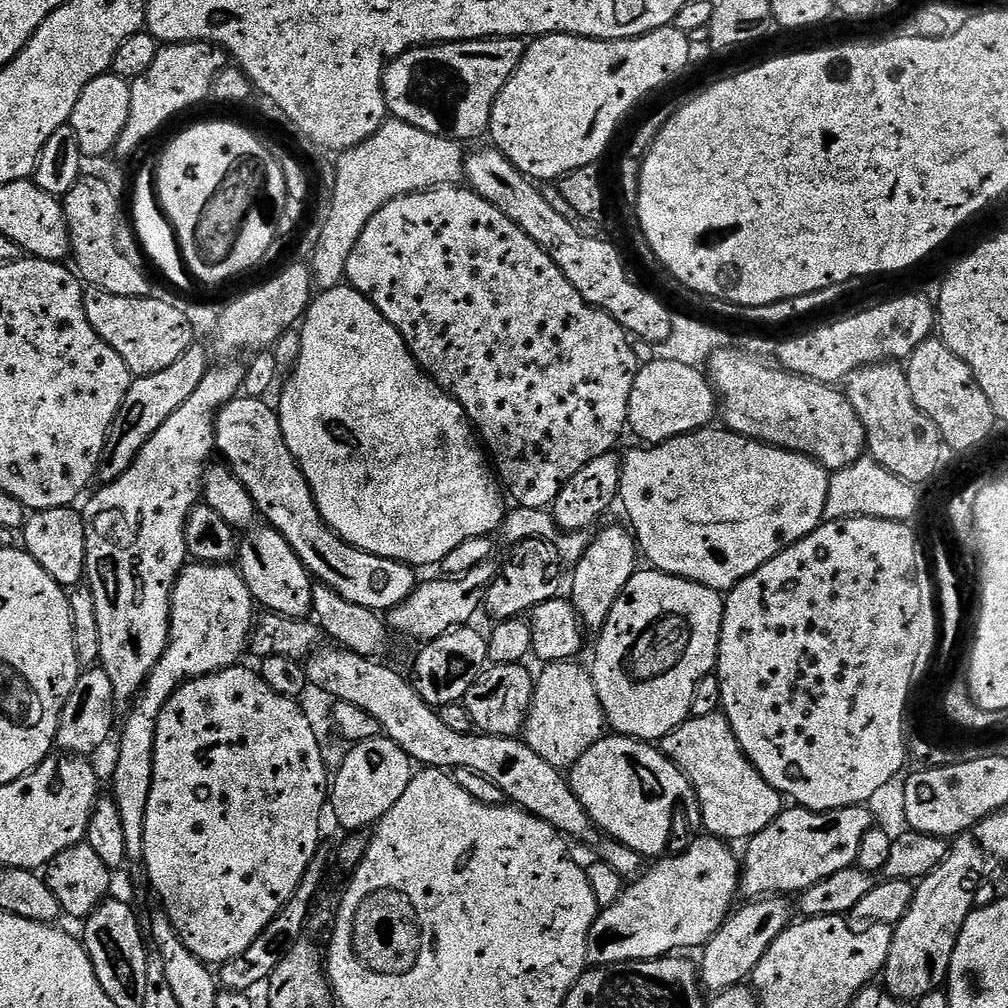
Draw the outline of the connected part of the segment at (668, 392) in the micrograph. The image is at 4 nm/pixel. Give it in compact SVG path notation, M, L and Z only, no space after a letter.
M663 358L652 360L649 364L641 363L637 367L634 386L630 390L627 422L630 432L640 439L637 441L648 446L661 444L663 440L707 428L717 416L718 393L701 369Z

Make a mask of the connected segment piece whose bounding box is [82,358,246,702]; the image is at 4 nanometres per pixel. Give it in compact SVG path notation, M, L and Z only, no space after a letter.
M228 358L224 364L213 363L208 369L208 373L198 382L198 390L194 390L194 394L190 394L190 398L186 398L186 402L182 402L180 409L174 414L170 414L170 418L166 418L166 422L162 422L162 426L158 426L158 430L154 430L154 434L150 438L150 442L146 442L146 446L142 446L142 450L134 458L134 462L126 470L126 474L122 474L114 482L97 487L97 492L91 493L92 501L85 508L82 508L84 518L84 529L86 530L86 584L92 589L94 598L94 606L97 608L97 624L98 633L101 638L100 657L98 659L99 667L104 668L106 675L110 678L113 686L113 692L117 701L131 701L139 696L140 689L148 681L148 675L154 670L154 666L158 666L158 662L162 658L162 654L168 645L168 627L170 626L170 618L172 617L172 587L176 585L176 580L180 576L180 572L184 565L189 563L188 543L186 542L186 534L184 528L188 524L188 514L196 507L202 496L202 481L204 473L209 467L210 461L214 456L216 446L216 418L215 415L223 404L229 404L241 395L244 387L244 379L246 378L246 367L243 363L239 364L239 359Z

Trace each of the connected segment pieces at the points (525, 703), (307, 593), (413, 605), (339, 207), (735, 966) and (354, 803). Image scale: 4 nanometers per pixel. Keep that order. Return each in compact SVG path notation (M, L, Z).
M523 663L519 664L494 664L484 669L470 690L463 698L464 709L470 714L473 725L486 736L514 736L519 737L528 721L528 712L532 709L532 695L536 689L533 673L524 669Z
M271 526L256 527L249 527L238 544L238 571L244 577L253 601L269 612L277 612L295 620L305 619L313 611L313 577L278 529Z
M495 559L482 562L474 566L464 576L455 578L439 578L417 583L414 591L398 606L389 608L386 613L386 624L393 633L405 632L419 642L427 642L444 635L454 628L473 623L476 611L481 611L484 595L487 589L495 582L498 573L498 564Z
M395 118L385 120L379 130L366 142L339 153L336 160L336 181L332 184L332 201L328 204L328 217L320 228L320 241L312 252L310 267L317 289L341 287L345 279L346 262L366 222L399 196L411 192L426 192L429 188L456 186L464 180L465 149L457 141L444 136L426 134L410 122Z
M773 894L767 898L753 899L745 908L737 907L724 925L708 939L699 953L698 975L701 985L709 993L724 992L728 988L743 985L751 977L758 962L762 962L762 954L766 954L778 934L785 932L789 924L793 923L793 905L791 908L784 900L787 899L783 895Z
M383 734L353 743L349 748L352 749L330 780L330 812L342 827L348 828L344 830L355 834L379 824L394 802L406 794L406 786L410 786L414 775L414 762L400 744Z

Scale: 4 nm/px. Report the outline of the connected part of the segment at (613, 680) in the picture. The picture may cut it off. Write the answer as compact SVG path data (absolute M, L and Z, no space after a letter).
M655 570L647 571L635 572L630 582L626 582L618 602L614 602L610 618L599 629L596 661L590 664L590 671L607 727L618 736L659 742L692 716L694 690L698 690L698 682L716 671L725 597L693 580Z

